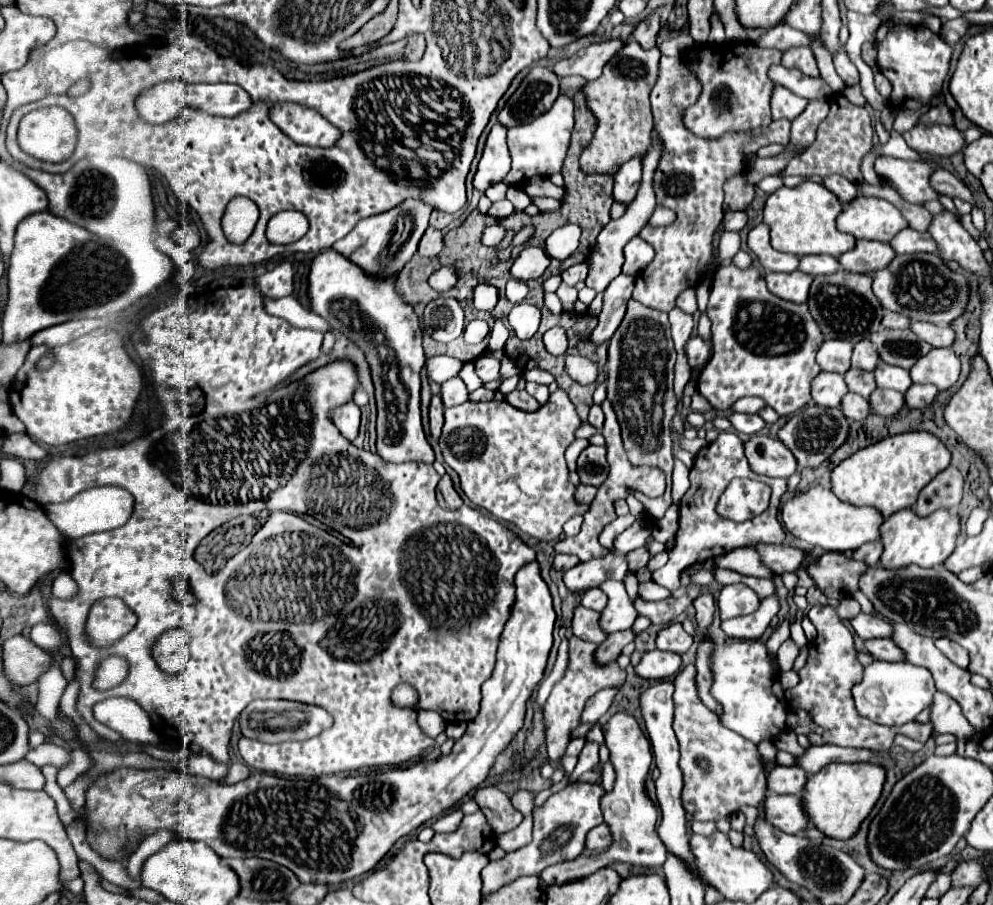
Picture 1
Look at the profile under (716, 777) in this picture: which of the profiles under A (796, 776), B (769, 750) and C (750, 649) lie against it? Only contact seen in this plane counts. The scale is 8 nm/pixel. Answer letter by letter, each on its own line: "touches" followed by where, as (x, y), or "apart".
A: touches (766, 781)
B: touches (761, 755)
C: touches (735, 731)

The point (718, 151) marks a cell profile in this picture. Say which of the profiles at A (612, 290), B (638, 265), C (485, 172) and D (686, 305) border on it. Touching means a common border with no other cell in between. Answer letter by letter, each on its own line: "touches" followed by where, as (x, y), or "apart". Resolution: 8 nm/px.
A: touches (634, 287)
B: touches (653, 250)
C: apart
D: touches (681, 293)

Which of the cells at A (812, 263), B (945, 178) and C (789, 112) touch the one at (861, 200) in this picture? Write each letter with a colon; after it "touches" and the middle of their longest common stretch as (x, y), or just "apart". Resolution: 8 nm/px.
A: apart
B: apart
C: apart

